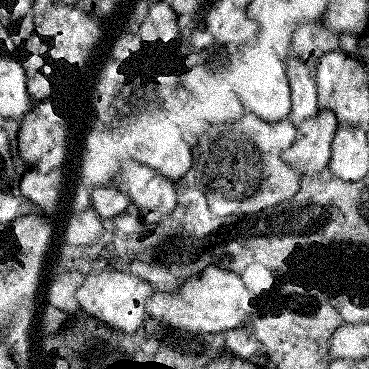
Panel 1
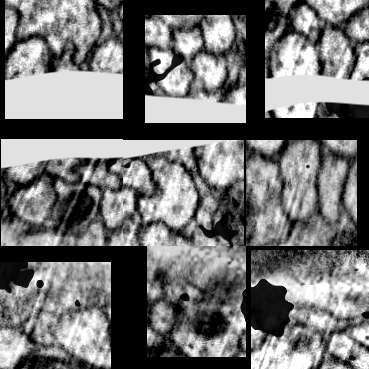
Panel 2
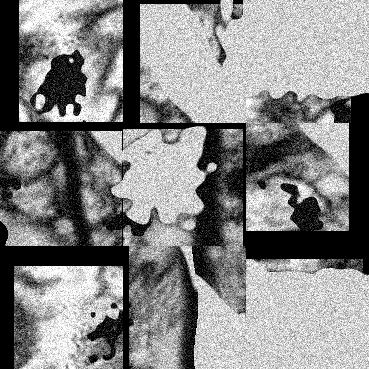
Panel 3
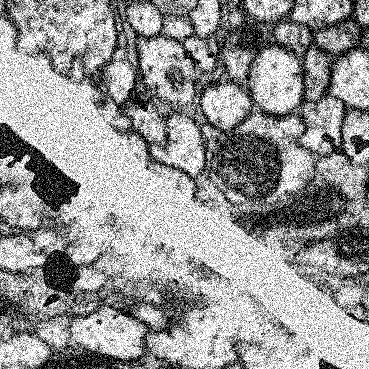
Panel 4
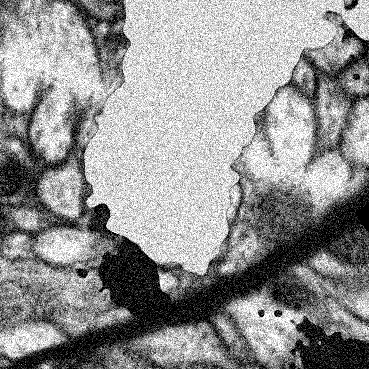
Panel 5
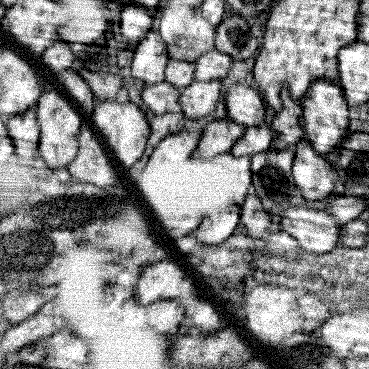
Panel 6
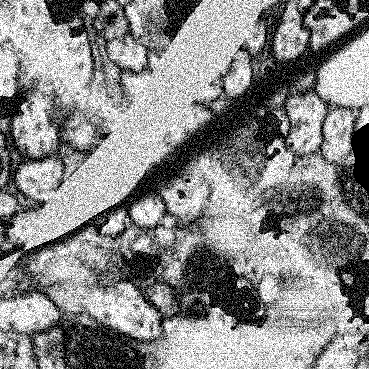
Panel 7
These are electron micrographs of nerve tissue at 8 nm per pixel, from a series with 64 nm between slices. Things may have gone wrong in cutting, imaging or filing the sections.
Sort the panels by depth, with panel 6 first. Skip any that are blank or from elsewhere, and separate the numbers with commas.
6, 2, 5, 7, 4, 3, 1

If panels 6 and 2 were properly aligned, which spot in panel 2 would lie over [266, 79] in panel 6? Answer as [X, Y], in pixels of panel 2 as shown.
[87, 32]

